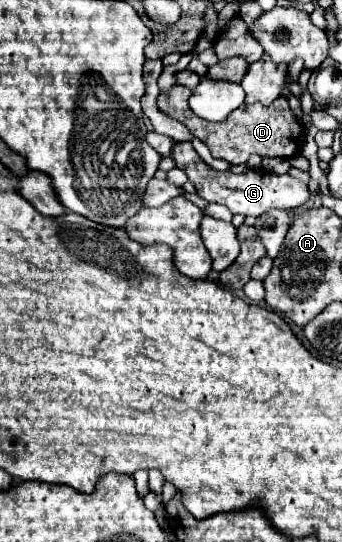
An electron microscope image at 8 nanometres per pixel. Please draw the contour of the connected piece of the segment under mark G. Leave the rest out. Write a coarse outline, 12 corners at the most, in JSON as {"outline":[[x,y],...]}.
{"outline":[[191,142],[171,158],[197,194],[233,214],[291,210],[311,196],[283,174],[219,172]]}

